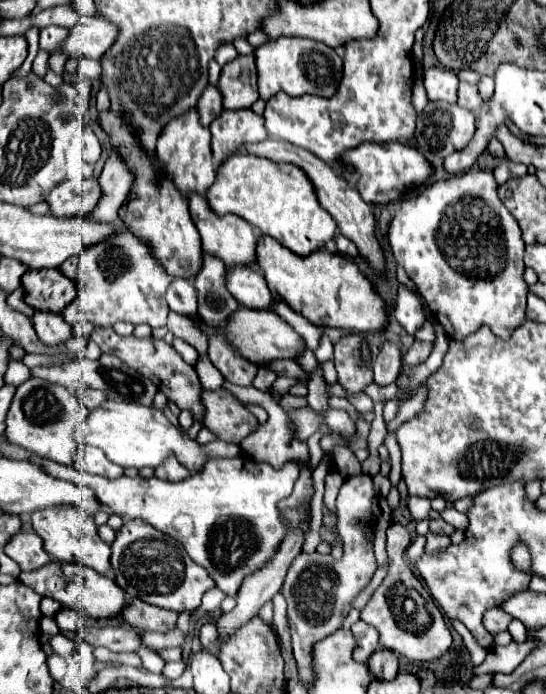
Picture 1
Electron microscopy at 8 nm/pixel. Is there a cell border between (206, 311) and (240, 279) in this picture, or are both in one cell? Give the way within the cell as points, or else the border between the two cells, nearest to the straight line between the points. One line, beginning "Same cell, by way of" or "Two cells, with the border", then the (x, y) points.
Two cells, with the border (227, 270), (226, 283), (228, 291), (231, 291), (234, 299), (241, 306)

